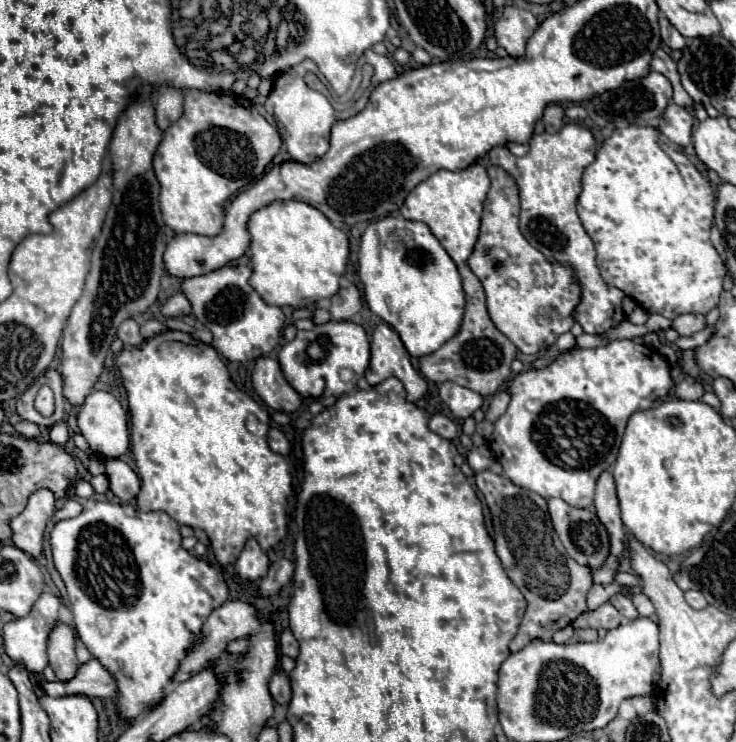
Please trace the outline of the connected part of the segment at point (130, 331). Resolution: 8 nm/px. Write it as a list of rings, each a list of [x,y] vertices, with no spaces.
[[[124,320],[124,324],[120,324],[118,328],[118,338],[126,344],[126,346],[134,346],[140,348],[144,344],[144,338],[140,336],[140,326],[134,320]]]

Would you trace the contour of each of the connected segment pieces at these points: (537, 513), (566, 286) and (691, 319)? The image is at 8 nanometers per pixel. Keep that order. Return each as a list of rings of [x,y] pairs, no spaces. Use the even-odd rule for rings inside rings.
[[[490,470],[476,474],[476,486],[484,494],[494,518],[496,550],[502,548],[500,538],[504,538],[504,544],[512,554],[514,562],[512,568],[506,570],[506,576],[516,584],[528,602],[518,632],[510,642],[510,652],[518,652],[532,640],[552,640],[556,630],[566,628],[588,610],[586,594],[592,586],[592,570],[576,564],[576,560],[566,554],[556,532],[548,528],[548,506],[542,496],[512,484],[508,478],[496,476]],[[496,526],[500,526],[502,534],[496,532]]]
[[[488,166],[488,176],[490,176],[490,190],[484,202],[484,208],[480,226],[480,236],[478,242],[468,258],[470,270],[478,276],[478,280],[484,286],[486,292],[486,306],[488,314],[494,322],[494,326],[522,352],[522,354],[538,354],[540,350],[552,346],[556,338],[572,328],[576,322],[572,318],[578,302],[580,302],[580,284],[576,280],[576,274],[560,262],[550,262],[544,258],[540,250],[528,244],[528,240],[522,236],[518,228],[518,214],[520,214],[520,202],[518,202],[518,186],[514,178],[502,170],[500,166]],[[514,280],[516,284],[510,286],[508,282]]]
[[[684,314],[684,316],[676,316],[672,320],[672,328],[680,334],[680,336],[692,336],[694,332],[702,330],[704,324],[704,316],[696,316],[696,314]]]

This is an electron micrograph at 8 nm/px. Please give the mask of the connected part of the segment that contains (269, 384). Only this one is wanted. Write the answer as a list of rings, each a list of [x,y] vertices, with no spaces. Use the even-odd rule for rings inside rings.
[[[268,356],[256,360],[252,384],[266,406],[278,412],[296,412],[302,406],[302,396],[284,380],[280,364]]]

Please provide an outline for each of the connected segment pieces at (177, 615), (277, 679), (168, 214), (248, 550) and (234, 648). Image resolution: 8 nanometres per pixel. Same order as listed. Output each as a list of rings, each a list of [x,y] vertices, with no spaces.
[[[96,501],[80,516],[60,520],[52,530],[54,564],[68,588],[68,603],[74,614],[74,628],[84,646],[116,676],[120,684],[120,714],[134,720],[146,706],[162,698],[162,690],[172,680],[184,648],[196,640],[200,624],[228,598],[228,586],[220,572],[206,560],[198,560],[180,546],[180,526],[166,512],[138,512],[132,504]]]
[[[274,674],[270,684],[268,684],[268,690],[270,690],[270,696],[276,704],[288,704],[290,702],[292,690],[290,690],[288,678],[284,674]]]
[[[186,90],[184,114],[168,126],[152,160],[160,184],[158,200],[164,224],[174,232],[220,234],[224,202],[232,192],[262,176],[264,168],[280,150],[280,144],[278,130],[266,122],[248,98],[226,92]]]
[[[248,540],[246,548],[242,550],[240,558],[234,564],[236,576],[242,582],[254,582],[266,576],[268,572],[268,556],[262,552],[256,540]]]
[[[238,638],[238,640],[230,642],[226,650],[228,650],[230,654],[248,654],[248,650],[250,650],[250,640],[248,640],[248,638]]]

